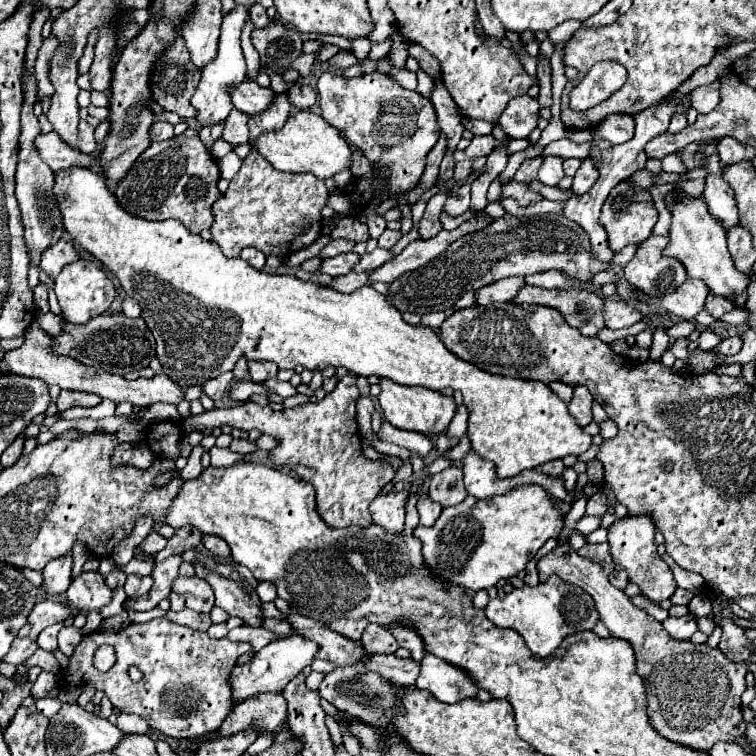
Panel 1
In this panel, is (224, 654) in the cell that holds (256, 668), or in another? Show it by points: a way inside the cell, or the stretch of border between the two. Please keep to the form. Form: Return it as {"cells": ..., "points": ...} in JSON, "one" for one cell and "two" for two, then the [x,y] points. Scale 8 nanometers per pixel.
{"cells":"two","points":[[234,706],[232,702],[231,686],[229,685],[228,680],[229,675],[233,670],[233,667],[235,667],[235,665],[238,665]]}

